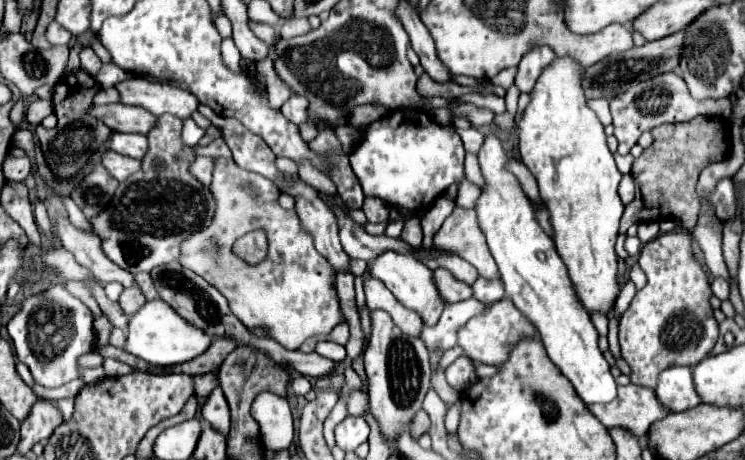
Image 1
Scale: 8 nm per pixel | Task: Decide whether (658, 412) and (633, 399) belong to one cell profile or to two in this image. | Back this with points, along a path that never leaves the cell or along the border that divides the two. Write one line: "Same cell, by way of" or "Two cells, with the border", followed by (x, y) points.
Same cell, by way of (638, 407)

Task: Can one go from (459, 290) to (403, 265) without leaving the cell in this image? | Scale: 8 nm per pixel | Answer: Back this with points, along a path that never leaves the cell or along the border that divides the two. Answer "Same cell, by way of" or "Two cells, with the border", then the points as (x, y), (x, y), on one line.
Two cells, with the border (434, 271), (434, 279), (437, 288), (439, 289), (439, 292), (441, 293), (441, 296), (445, 299), (446, 303)

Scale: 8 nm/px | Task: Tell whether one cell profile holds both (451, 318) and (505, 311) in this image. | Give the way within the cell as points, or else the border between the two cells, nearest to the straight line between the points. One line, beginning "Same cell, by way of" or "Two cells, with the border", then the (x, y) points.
Two cells, with the border (456, 344), (458, 342), (458, 331), (463, 326), (465, 326), (465, 324), (469, 320), (471, 320), (471, 318), (483, 315), (490, 308), (490, 305)

